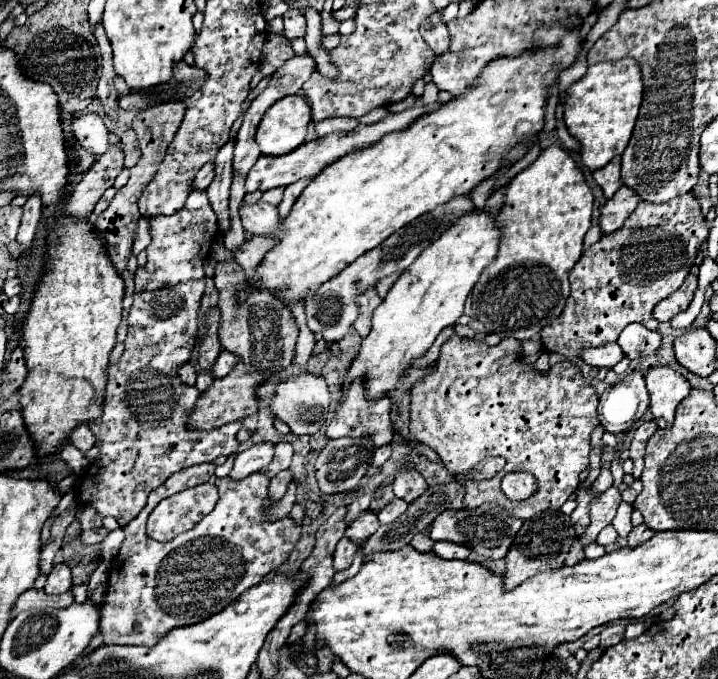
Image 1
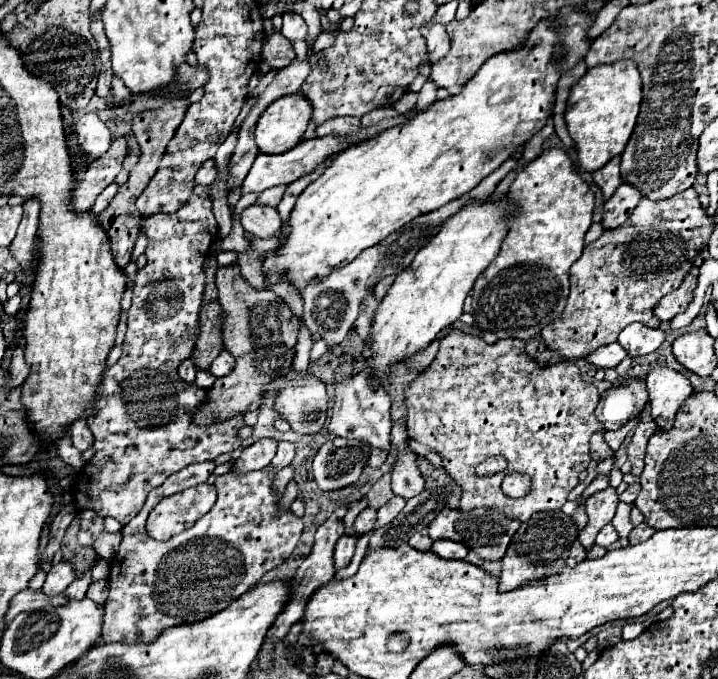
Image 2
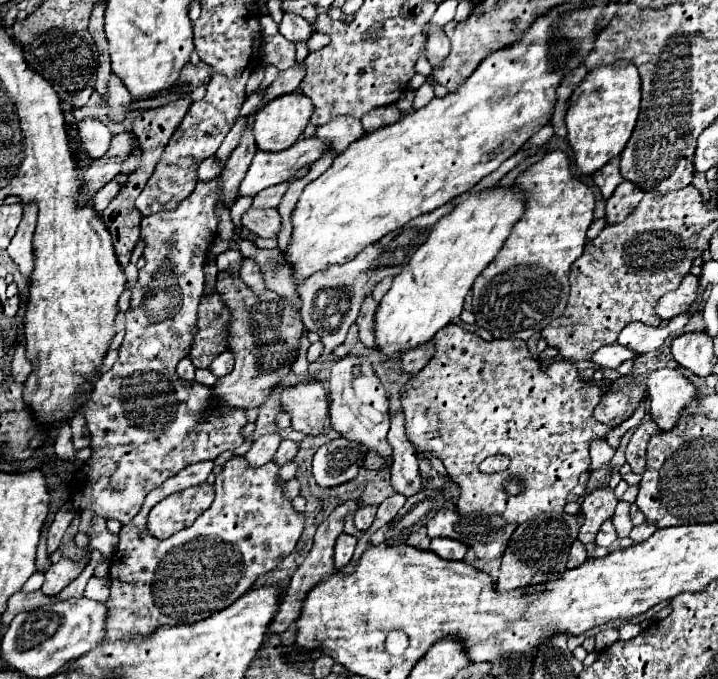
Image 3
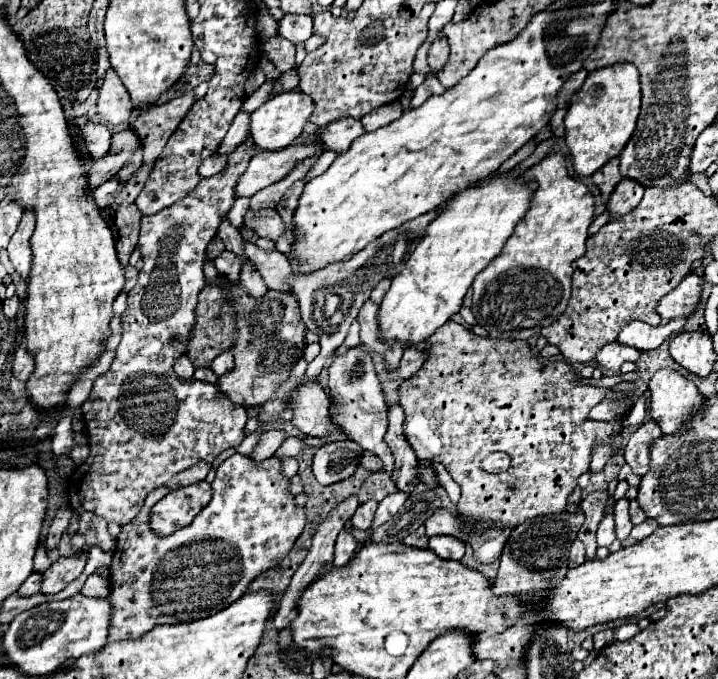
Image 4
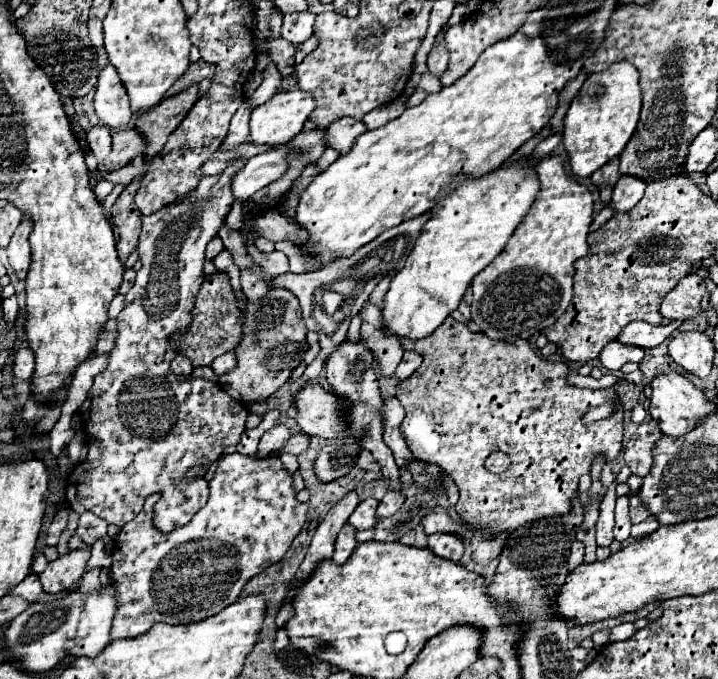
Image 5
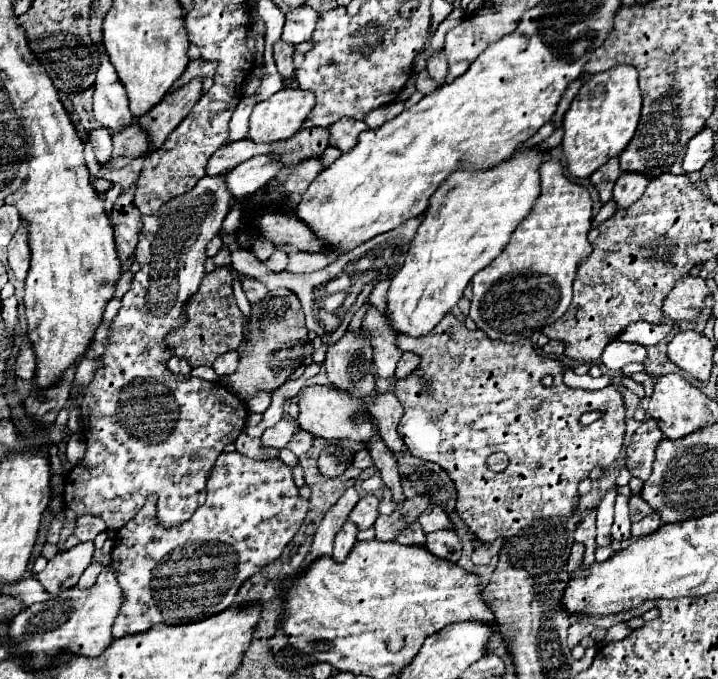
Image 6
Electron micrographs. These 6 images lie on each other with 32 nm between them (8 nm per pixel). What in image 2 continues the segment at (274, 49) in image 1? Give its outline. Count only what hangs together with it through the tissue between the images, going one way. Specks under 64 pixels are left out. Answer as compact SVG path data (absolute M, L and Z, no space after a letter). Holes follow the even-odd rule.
M272 34L264 40L262 46L262 60L266 64L270 64L272 68L286 68L288 64L292 64L292 60L296 58L294 54L294 46L290 40L286 40L282 34Z

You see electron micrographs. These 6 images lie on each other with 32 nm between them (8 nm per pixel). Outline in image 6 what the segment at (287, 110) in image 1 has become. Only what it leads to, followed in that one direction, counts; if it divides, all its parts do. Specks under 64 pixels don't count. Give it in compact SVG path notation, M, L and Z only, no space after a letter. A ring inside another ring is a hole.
M282 88L268 100L254 106L248 134L254 142L286 140L302 128L302 122L314 104L316 98L312 92L300 88Z

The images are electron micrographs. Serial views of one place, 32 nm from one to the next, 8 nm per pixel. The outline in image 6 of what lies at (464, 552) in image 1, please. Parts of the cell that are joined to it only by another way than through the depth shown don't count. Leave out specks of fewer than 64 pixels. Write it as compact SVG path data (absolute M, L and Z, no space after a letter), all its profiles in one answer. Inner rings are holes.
M454 530L426 534L426 548L432 554L436 554L438 558L448 560L452 564L456 564L456 560L460 558L460 552L462 552L462 544L460 544L460 540L458 540Z

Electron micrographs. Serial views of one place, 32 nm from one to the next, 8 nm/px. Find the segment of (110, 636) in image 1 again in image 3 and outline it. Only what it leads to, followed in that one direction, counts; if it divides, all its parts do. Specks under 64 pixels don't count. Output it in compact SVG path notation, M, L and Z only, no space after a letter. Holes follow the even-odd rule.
M232 456L222 470L216 474L214 482L214 502L212 506L202 512L196 522L190 528L184 528L182 532L172 534L166 540L154 538L150 532L144 532L148 512L150 508L162 500L164 496L200 484L206 480L206 476L212 472L212 462L198 462L194 466L188 466L186 470L174 474L168 482L158 486L146 496L146 502L138 516L122 526L120 530L120 542L116 548L116 554L110 564L110 598L108 598L108 624L106 624L106 640L130 640L132 636L148 636L158 626L174 626L174 624L188 624L198 622L208 616L212 616L218 610L228 608L234 600L238 600L242 594L250 590L254 580L276 568L296 546L302 530L304 530L304 512L294 510L292 500L284 494L284 482L280 482L278 470L280 466L270 460L270 464L264 464L260 468L248 468L244 464L244 456Z

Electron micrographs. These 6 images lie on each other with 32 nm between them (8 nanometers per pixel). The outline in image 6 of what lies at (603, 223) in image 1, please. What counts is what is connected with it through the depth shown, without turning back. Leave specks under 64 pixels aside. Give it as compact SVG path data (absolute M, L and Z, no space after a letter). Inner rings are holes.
M622 172L614 186L614 202L618 208L628 208L632 202L636 202L640 194L644 194L650 180L652 178L648 176L640 176L640 172Z

